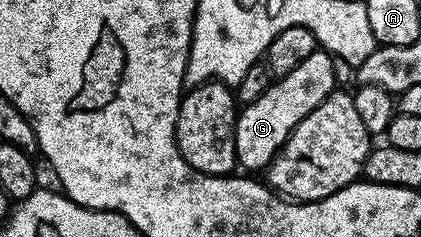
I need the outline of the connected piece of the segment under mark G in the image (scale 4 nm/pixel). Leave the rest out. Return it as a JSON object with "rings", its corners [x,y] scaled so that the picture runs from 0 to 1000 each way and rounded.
{"rings":[[[770,211],[748,215],[739,245],[710,262],[710,278],[691,295],[691,312],[656,325],[615,414],[565,468],[558,633],[563,688],[575,713],[594,709],[582,717],[610,734],[637,709],[658,637],[701,549],[701,532],[710,532],[710,515],[720,515],[720,498],[729,498],[729,481],[739,481],[739,464],[748,464],[748,447],[758,447],[767,414],[791,392],[798,359],[791,350],[800,338],[791,308],[791,270],[796,274],[796,253],[784,224]]]}

